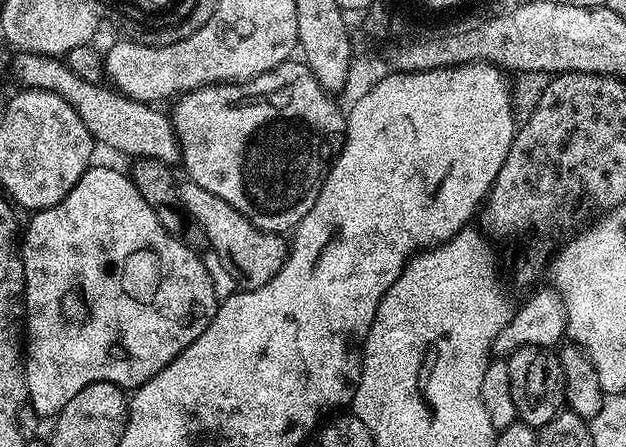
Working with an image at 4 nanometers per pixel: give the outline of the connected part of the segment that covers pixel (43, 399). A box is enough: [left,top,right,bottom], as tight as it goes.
[19,166,219,417]

